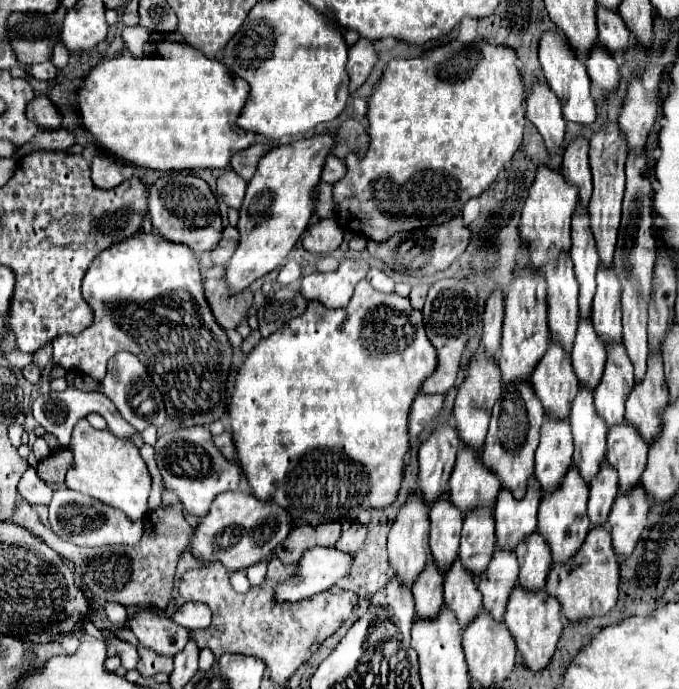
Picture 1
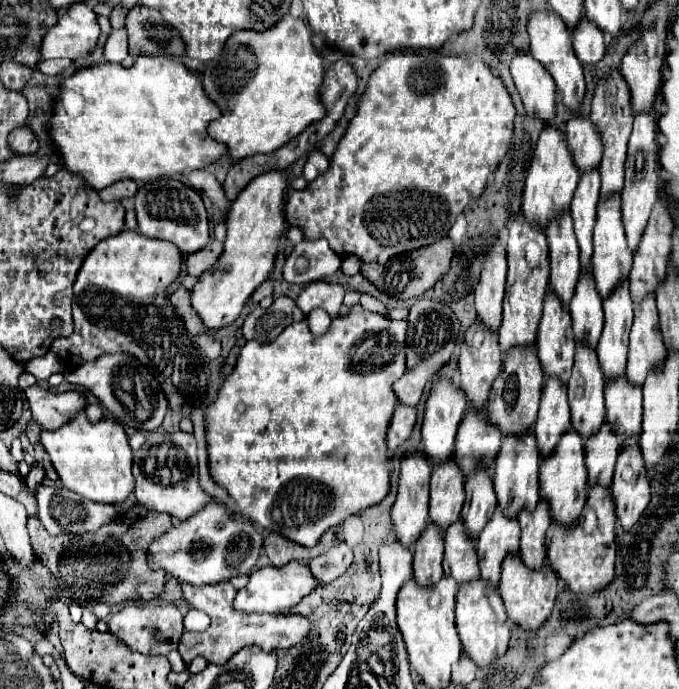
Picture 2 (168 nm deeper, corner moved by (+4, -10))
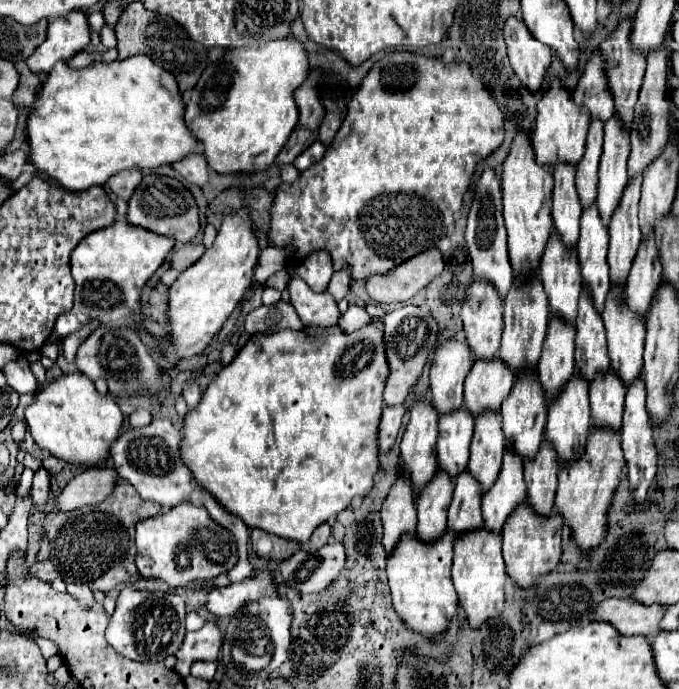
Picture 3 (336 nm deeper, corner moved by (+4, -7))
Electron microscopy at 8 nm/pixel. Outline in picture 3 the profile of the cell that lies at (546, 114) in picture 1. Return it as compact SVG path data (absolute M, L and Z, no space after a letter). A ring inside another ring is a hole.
M509 16L509 20L505 20L503 38L515 74L531 92L537 92L551 64L551 48L533 38L525 28L525 22L517 16Z

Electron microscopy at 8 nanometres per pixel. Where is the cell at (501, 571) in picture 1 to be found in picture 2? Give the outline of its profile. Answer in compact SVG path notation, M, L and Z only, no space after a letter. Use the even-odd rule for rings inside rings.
M497 507L495 515L477 539L481 579L487 581L491 589L499 587L501 563L507 559L507 555L515 555L519 551L519 535L519 521L505 517Z

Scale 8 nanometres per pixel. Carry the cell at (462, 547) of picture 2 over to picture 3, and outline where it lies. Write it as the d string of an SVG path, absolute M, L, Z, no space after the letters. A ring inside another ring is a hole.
M469 470L461 472L455 480L455 492L453 492L453 500L449 506L449 520L447 520L447 524L455 530L455 534L479 528L483 524L481 498L483 492L477 480L473 480Z

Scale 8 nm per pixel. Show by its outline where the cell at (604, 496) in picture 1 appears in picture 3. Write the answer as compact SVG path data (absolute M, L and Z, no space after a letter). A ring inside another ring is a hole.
M611 368L601 376L601 380L597 380L597 384L593 384L593 388L589 388L595 426L607 426L611 430L621 428L625 392L627 388L621 386L621 380L617 380L617 374Z

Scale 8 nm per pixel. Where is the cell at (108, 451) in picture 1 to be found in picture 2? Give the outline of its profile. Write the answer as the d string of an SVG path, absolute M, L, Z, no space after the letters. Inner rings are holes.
M79 413L75 421L63 425L57 431L42 430L40 442L47 449L61 483L69 491L109 505L123 503L133 493L133 457L131 447L127 445L125 429L119 421L101 419L99 423L89 423L85 413Z

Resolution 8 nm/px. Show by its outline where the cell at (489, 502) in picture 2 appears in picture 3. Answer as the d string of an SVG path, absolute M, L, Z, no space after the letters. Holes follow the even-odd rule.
M481 412L481 416L475 418L469 472L483 486L483 490L489 490L501 472L501 460L505 450L503 438L505 436L501 436L499 412Z

